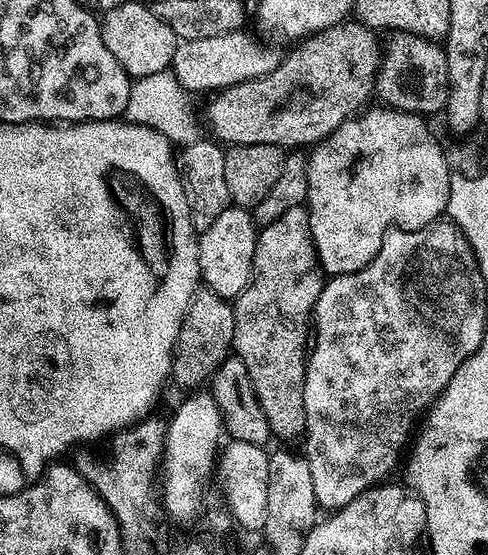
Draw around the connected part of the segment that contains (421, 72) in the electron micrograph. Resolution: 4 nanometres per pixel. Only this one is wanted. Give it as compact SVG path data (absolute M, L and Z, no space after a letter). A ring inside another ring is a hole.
M397 34L392 38L394 40L384 49L383 63L377 74L376 99L394 112L410 112L426 118L432 118L436 112L437 115L444 113L449 98L444 49L438 43L419 36Z

